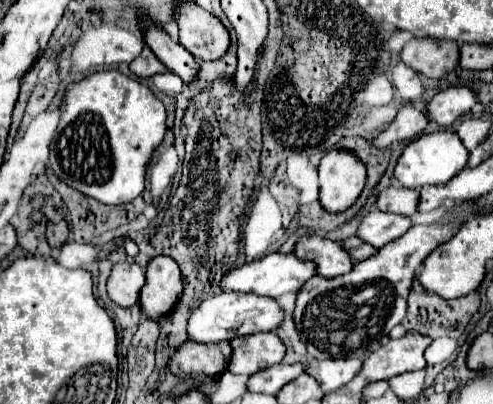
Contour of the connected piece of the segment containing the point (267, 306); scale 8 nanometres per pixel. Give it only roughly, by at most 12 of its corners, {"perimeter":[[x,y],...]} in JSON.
{"perimeter":[[223,292],[191,314],[189,338],[221,342],[275,330],[277,298]]}

